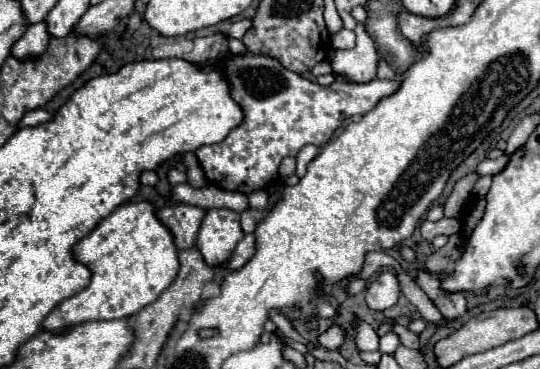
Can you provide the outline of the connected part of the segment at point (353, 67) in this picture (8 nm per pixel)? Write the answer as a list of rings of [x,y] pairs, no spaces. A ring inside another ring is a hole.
[[[361,22],[357,24],[355,34],[357,34],[357,46],[351,50],[331,50],[329,60],[333,74],[343,76],[347,82],[365,84],[371,82],[377,74],[379,54],[375,42],[369,38]]]

